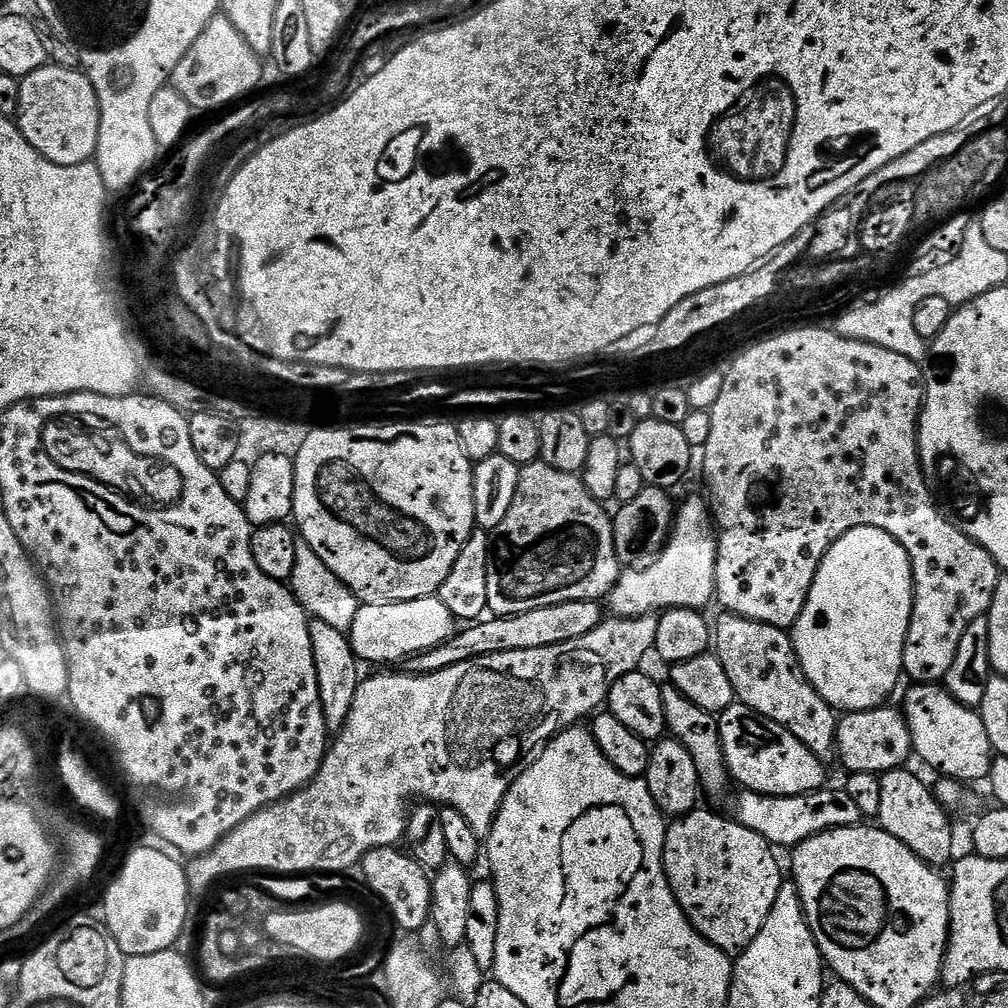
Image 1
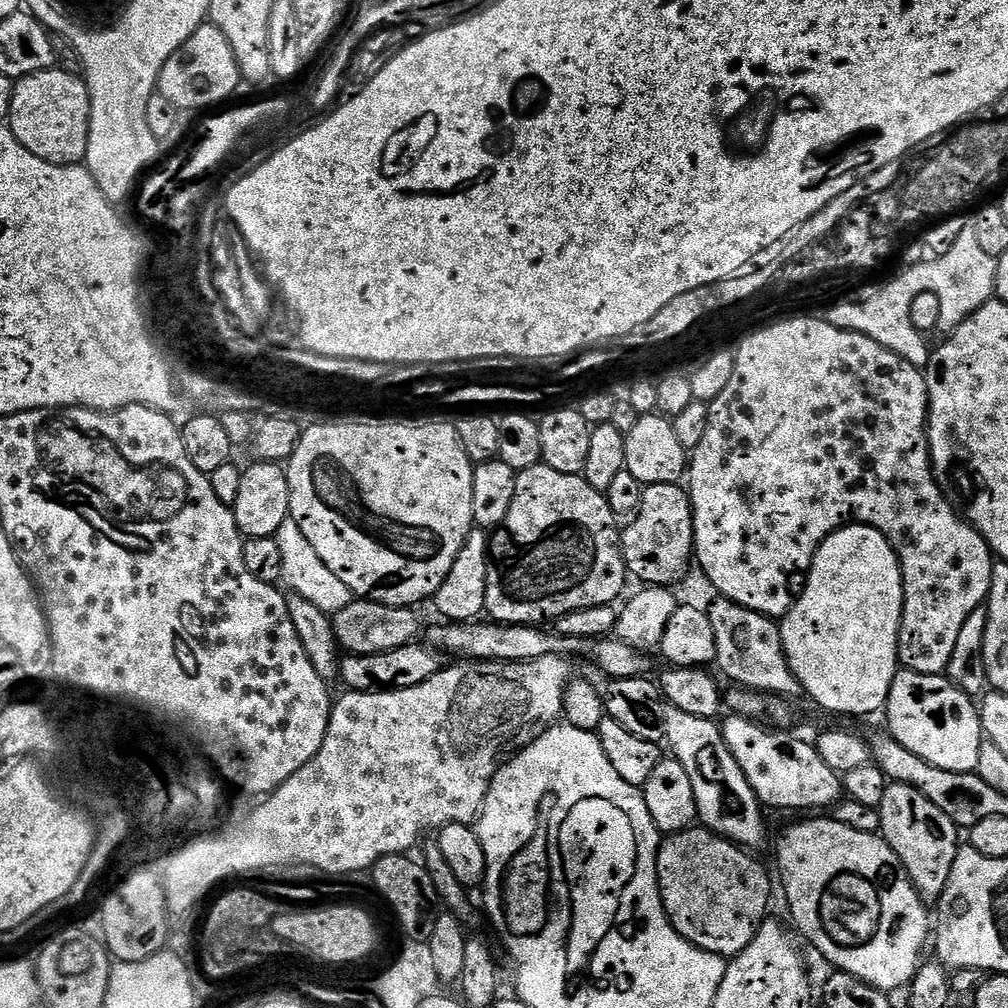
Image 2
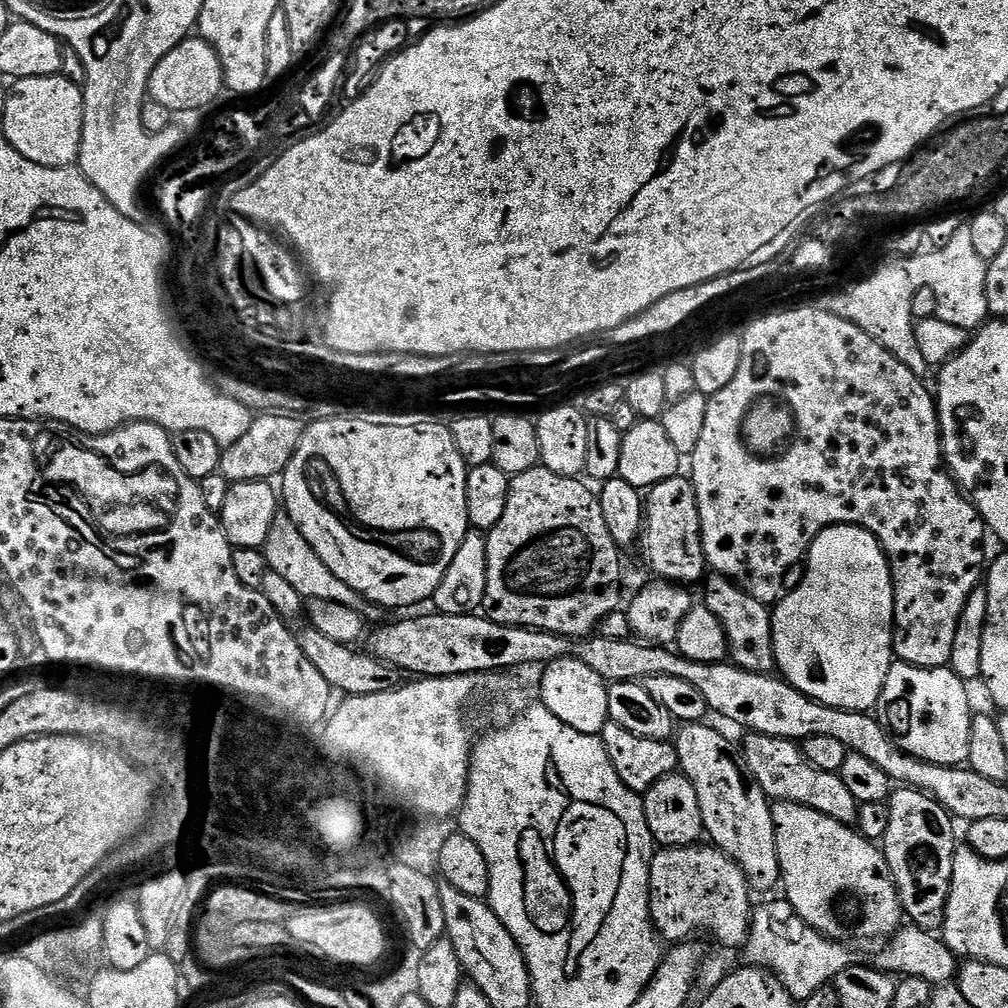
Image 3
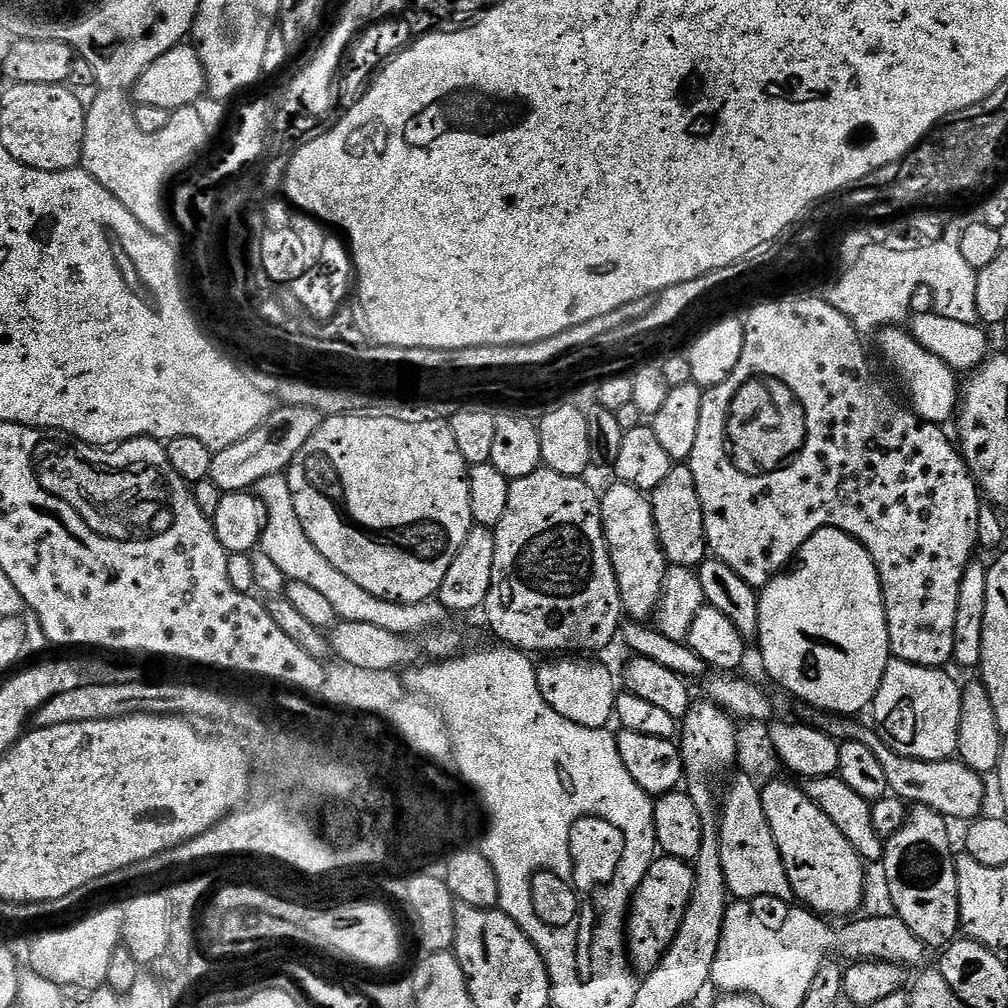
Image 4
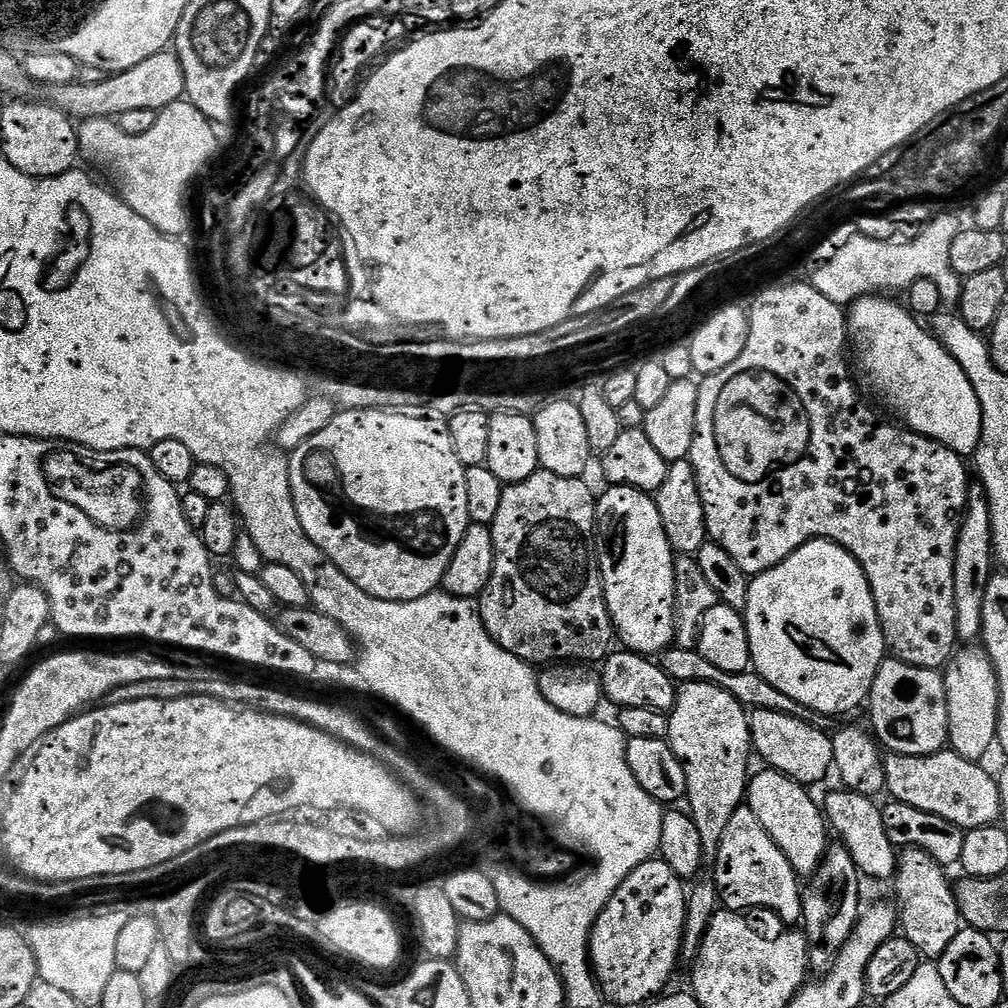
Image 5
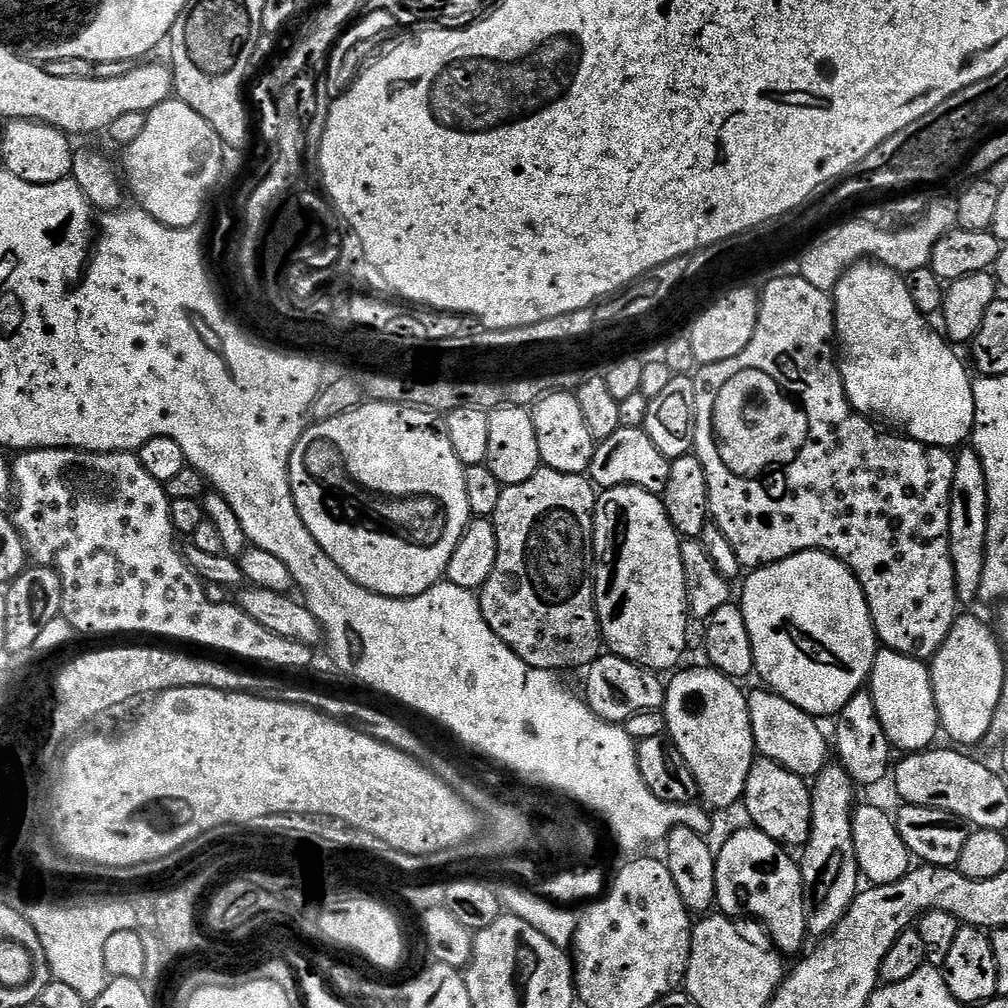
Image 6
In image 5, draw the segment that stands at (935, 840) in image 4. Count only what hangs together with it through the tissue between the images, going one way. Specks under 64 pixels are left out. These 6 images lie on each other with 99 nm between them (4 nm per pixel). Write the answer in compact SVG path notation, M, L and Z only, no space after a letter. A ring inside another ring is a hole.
M904 848L899 853L894 877L896 892L900 895L898 928L928 962L939 961L946 946L958 938L962 927L960 907L950 880L948 884L947 874L949 873L922 849Z

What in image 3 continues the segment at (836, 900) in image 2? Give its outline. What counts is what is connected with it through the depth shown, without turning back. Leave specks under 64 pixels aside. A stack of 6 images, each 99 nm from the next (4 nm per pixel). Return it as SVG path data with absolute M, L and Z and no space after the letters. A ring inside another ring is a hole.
M778 800L772 804L772 817L776 827L776 849L780 858L780 874L782 877L782 889L788 895L788 900L792 903L792 908L796 911L795 915L803 920L809 928L814 928L828 936L832 940L841 942L852 942L848 940L880 940L891 938L896 935L902 924L902 909L900 907L900 895L896 892L896 884L892 880L892 871L886 862L883 851L873 841L860 834L855 827L838 822L830 818L825 812L820 812L816 808L807 808L805 804L795 804L789 800Z

